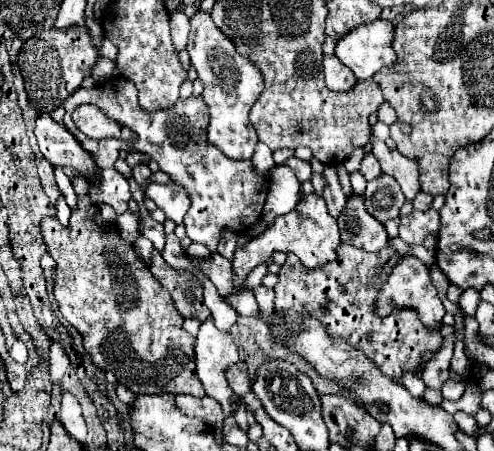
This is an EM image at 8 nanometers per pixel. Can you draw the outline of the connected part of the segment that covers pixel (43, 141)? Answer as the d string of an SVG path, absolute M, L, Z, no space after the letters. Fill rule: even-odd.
M41 115L37 119L35 137L43 157L51 165L71 167L79 173L85 173L85 177L91 177L91 173L97 171L93 155L81 149L81 145L77 145L77 139L65 129L65 125L53 121L49 115Z

